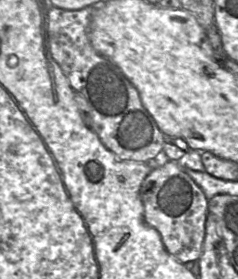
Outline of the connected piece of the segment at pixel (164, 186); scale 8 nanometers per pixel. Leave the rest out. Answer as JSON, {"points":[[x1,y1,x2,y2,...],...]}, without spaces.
{"points":[[167,161,154,168,140,189,144,220,161,235,166,250,181,263,199,260,205,238,208,199,203,190,177,161]]}

